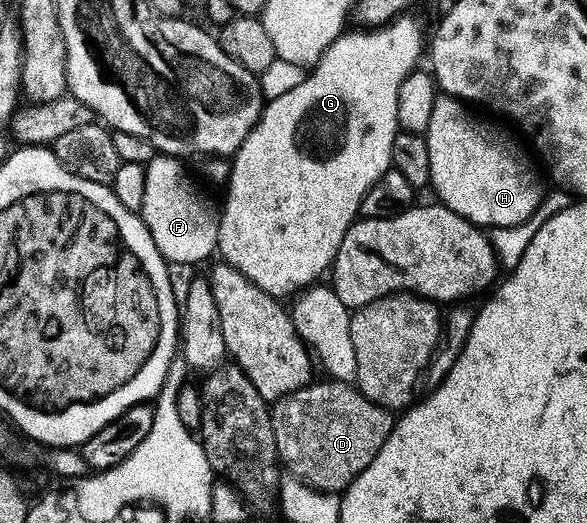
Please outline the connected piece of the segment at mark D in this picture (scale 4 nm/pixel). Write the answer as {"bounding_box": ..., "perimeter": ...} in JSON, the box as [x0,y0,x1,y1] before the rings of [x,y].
{"bounding_box":[271,380,394,493],"perimeter":[[[323,380],[271,402],[272,426],[279,464],[307,485],[336,493],[347,489],[363,469],[370,467],[374,455],[378,455],[390,435],[394,417],[389,410],[366,399],[355,384]]]}

